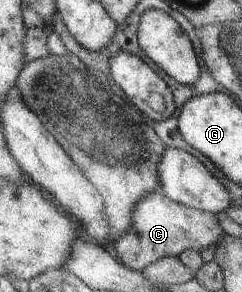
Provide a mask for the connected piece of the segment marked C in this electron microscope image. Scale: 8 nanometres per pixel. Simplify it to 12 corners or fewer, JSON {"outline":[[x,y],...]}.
{"outline":[[158,192],[140,198],[112,249],[135,271],[214,246],[216,215]]}

